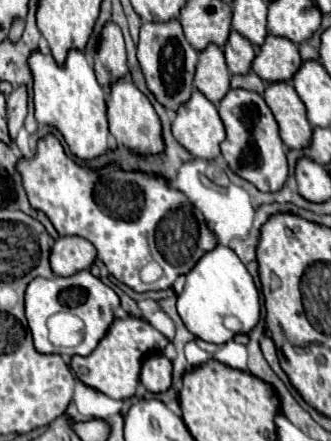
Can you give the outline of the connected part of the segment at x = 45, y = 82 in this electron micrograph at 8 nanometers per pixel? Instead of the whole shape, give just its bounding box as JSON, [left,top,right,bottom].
[27,48,107,160]

